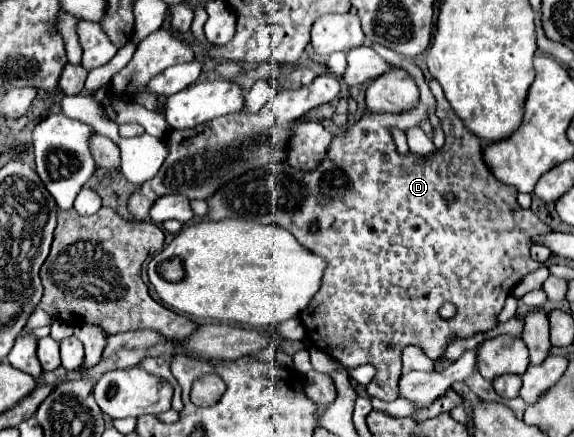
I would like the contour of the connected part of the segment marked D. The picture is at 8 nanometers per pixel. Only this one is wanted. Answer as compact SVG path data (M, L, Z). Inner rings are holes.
M376 42L371 48L387 62L406 68L418 84L420 102L410 114L400 116L400 120L388 120L388 114L364 114L360 122L334 136L326 160L316 170L300 172L292 166L286 168L284 164L270 164L256 172L246 172L232 180L232 184L220 188L216 196L208 198L208 206L210 220L242 218L260 224L278 224L300 240L300 246L328 262L320 290L300 314L300 320L308 330L306 338L346 368L372 364L376 368L376 376L366 386L370 398L392 402L400 396L398 368L402 350L406 346L418 346L428 358L438 360L456 338L462 340L478 332L492 330L498 324L496 318L512 288L526 274L542 266L530 256L532 240L546 236L552 230L532 210L520 208L516 202L518 190L498 182L484 166L478 136L474 136L454 114L438 80L430 80L428 88L422 70L412 64L412 60ZM434 108L446 134L444 148L436 150L428 160L416 160L412 154L402 158L396 152L392 128L406 132L412 126L420 126ZM446 192L454 194L456 200L446 200ZM446 302L454 304L458 310L450 320L444 320L438 314Z

